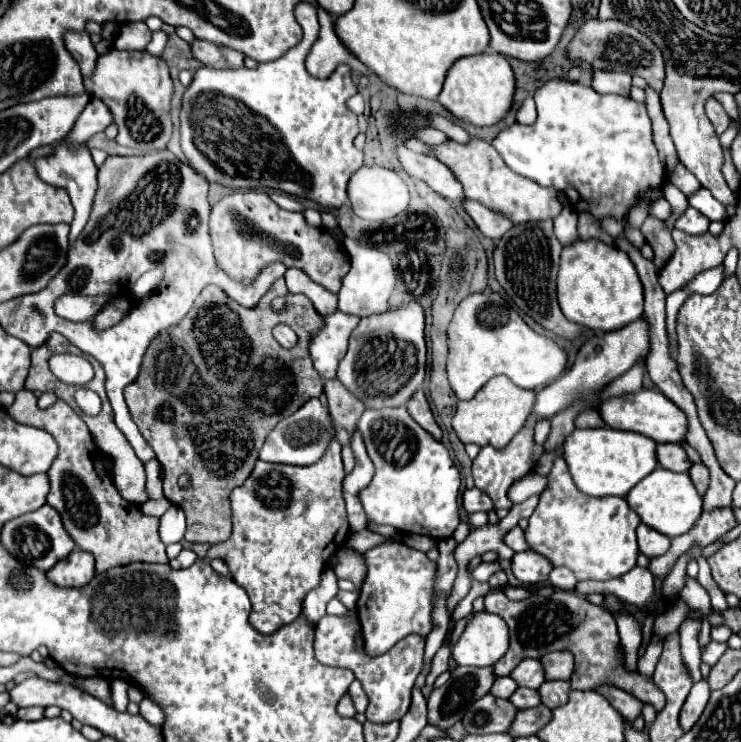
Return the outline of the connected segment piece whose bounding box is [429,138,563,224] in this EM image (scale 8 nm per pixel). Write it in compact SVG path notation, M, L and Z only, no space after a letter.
M471 138L467 144L459 144L455 140L445 140L439 146L431 146L431 156L443 162L453 176L461 182L465 196L471 200L483 200L483 204L489 204L489 208L495 208L497 212L503 212L513 224L525 224L525 222L535 222L535 220L547 220L555 218L561 212L561 202L557 200L557 190L555 188L545 188L535 184L533 180L527 180L525 176L513 172L499 152L479 140Z

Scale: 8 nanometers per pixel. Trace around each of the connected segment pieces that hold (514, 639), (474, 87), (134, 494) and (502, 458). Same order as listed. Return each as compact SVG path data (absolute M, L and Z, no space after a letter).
M495 590L485 596L485 610L499 614L511 632L511 652L507 652L507 656L503 656L503 660L493 666L495 676L509 676L513 668L525 658L541 658L555 650L569 650L575 654L575 672L571 676L573 690L595 690L603 684L609 684L629 692L643 704L651 704L655 712L665 708L665 696L655 686L653 678L647 678L637 670L629 672L625 668L625 656L619 650L621 640L617 634L617 624L605 606L595 606L565 590L555 590L547 600L541 594L533 594L519 602L513 602L503 596L503 592Z
M483 52L477 56L461 58L451 66L439 94L439 102L445 110L449 110L455 118L463 122L471 122L475 126L493 126L509 114L513 106L513 94L515 74L507 58L493 52Z
M87 356L87 358L89 358L89 360L93 362L93 366L95 366L95 378L87 384L87 388L93 390L93 392L97 392L97 394L101 396L101 400L103 400L103 410L101 410L101 414L97 414L97 416L87 416L87 414L83 414L83 412L79 412L79 414L81 414L83 422L89 426L91 436L93 436L93 442L97 444L97 448L113 460L113 482L115 482L119 494L121 494L127 502L143 504L143 502L149 500L149 496L147 496L147 492L145 492L146 475L144 465L141 460L135 456L131 444L127 444L125 434L117 428L117 424L115 424L115 420L113 420L113 408L111 408L109 398L107 398L107 394L105 394L105 372L103 372L103 366L101 366L95 358L91 358L91 356Z
M531 416L527 420L527 424L519 430L519 434L503 450L497 450L493 446L483 446L481 452L477 454L477 458L472 461L474 484L491 496L491 500L495 504L495 510L497 508L507 508L509 510L513 506L513 502L509 500L511 484L521 480L523 476L527 476L533 470L533 462L531 462L531 452L533 452L533 446L535 446L533 426L535 426L535 416Z

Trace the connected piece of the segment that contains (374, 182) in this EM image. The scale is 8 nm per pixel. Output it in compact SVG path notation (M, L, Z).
M363 166L363 168L359 168L351 176L347 192L349 192L353 212L363 220L373 220L373 222L389 220L389 218L395 218L395 216L407 212L407 206L409 206L407 184L393 170L379 168L379 166L371 166L371 168Z

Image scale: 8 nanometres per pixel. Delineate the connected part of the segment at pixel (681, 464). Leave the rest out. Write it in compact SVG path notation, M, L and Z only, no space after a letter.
M659 444L659 464L671 472L687 472L691 460L685 454L685 448L679 444Z

